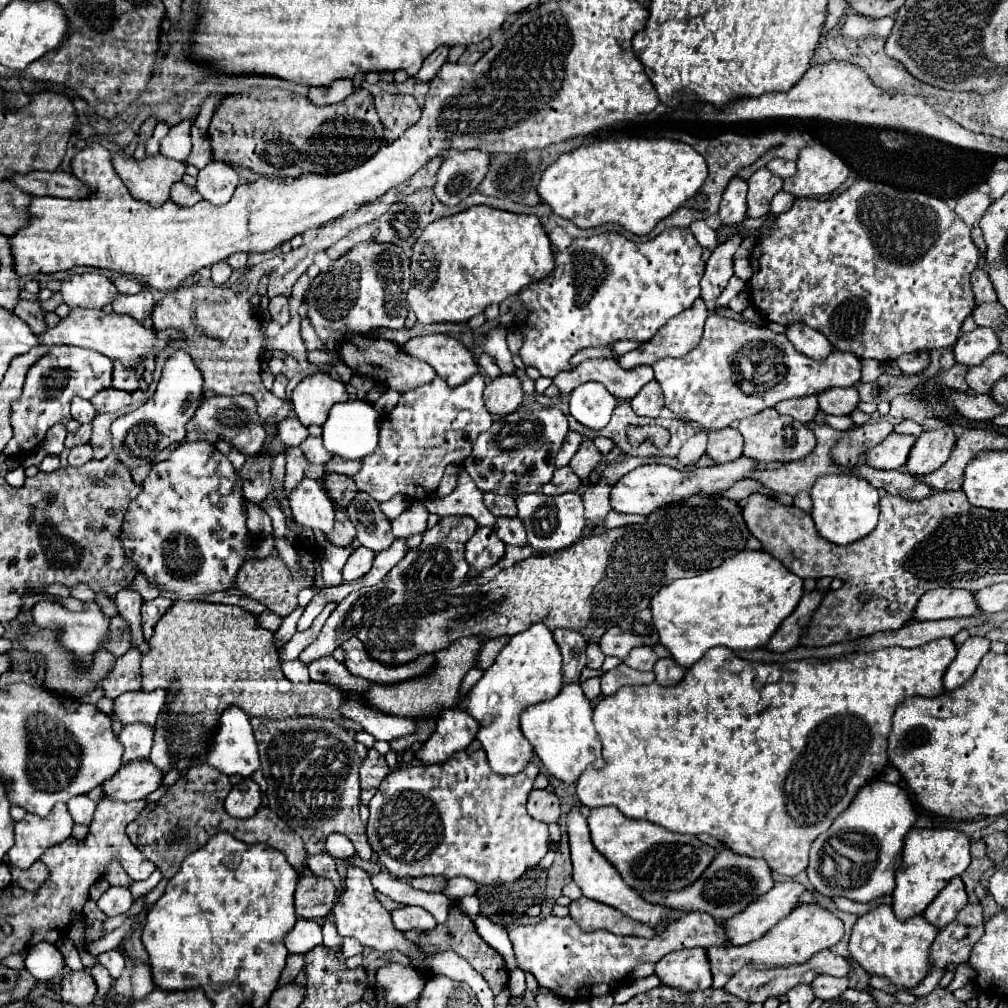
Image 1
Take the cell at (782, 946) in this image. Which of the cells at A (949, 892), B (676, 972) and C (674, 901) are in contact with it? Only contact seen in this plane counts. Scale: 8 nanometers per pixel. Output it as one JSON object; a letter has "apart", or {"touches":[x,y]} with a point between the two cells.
{"A":"apart","B":{"touches":[708,967]},"C":"apart"}

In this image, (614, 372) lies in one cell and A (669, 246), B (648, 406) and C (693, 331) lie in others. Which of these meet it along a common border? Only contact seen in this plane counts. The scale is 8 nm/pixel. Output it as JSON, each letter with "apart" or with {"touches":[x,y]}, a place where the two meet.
{"A":{"touches":[562,371]},"B":{"touches":[640,389]},"C":{"touches":[632,367]}}

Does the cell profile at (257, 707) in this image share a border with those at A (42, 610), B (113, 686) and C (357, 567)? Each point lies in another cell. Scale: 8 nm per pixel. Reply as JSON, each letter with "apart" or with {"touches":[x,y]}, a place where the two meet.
{"A":"apart","B":{"touches":[140,671]},"C":"apart"}

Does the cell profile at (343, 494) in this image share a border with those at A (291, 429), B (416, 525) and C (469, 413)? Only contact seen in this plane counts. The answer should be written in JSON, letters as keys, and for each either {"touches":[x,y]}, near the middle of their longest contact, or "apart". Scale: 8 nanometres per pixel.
{"A":"apart","B":"apart","C":{"touches":[355,483]}}

